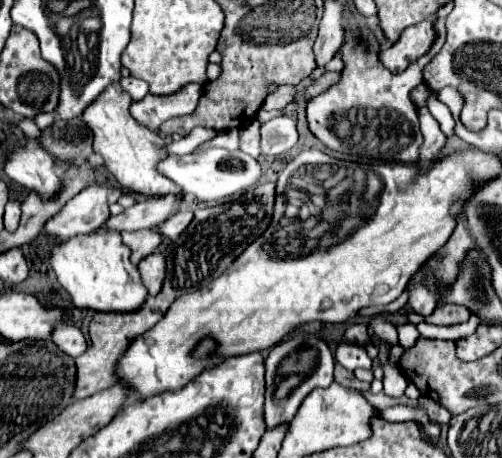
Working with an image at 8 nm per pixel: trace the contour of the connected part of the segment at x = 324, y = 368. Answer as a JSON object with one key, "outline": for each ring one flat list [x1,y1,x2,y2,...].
{"outline":[[298,332,276,344,266,356,266,404,264,404,266,426,274,428,282,422,290,422,296,410,300,408,304,396,308,396,316,386,328,388,332,382,334,382,334,356,322,338]]}

